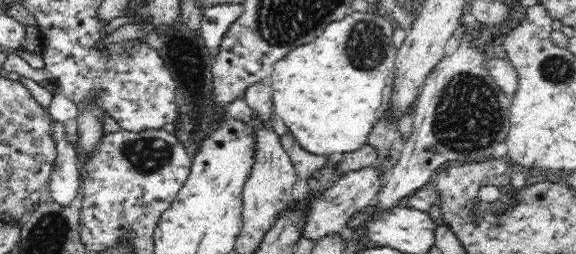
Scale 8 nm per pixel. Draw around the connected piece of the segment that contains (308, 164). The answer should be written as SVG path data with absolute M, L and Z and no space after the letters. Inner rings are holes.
M290 133L280 137L282 146L288 153L289 159L295 167L298 178L311 177L316 171L324 168L331 158L310 153L299 143L296 143L293 135Z

